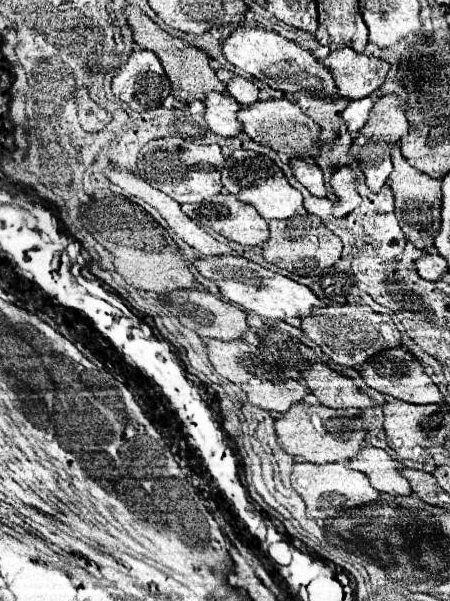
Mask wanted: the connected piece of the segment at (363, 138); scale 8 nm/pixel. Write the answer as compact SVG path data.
M395 93L383 95L381 99L377 99L375 107L371 109L371 119L365 123L365 127L359 131L359 137L353 141L351 147L351 155L355 161L361 163L361 167L365 169L365 183L369 185L371 191L379 191L381 185L387 181L387 177L393 171L391 165L391 147L395 147L403 135L407 135L409 131L409 121L407 121L407 113L401 107L401 99Z

